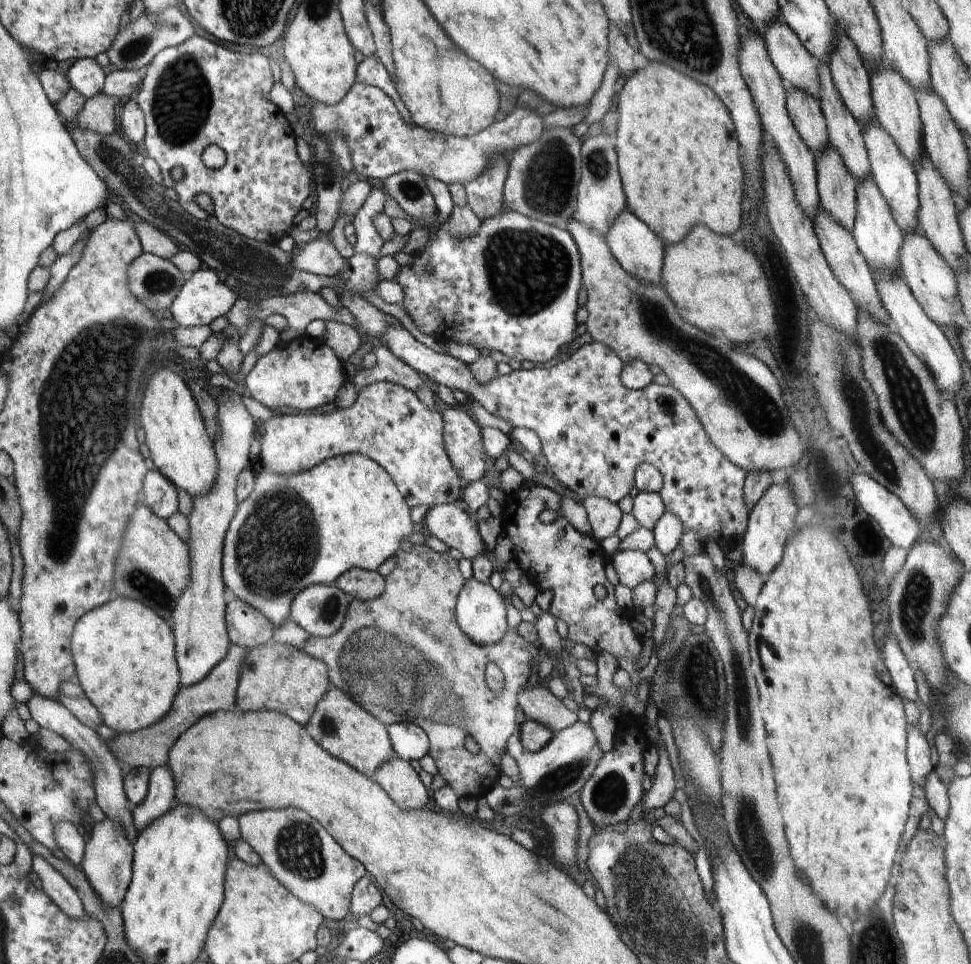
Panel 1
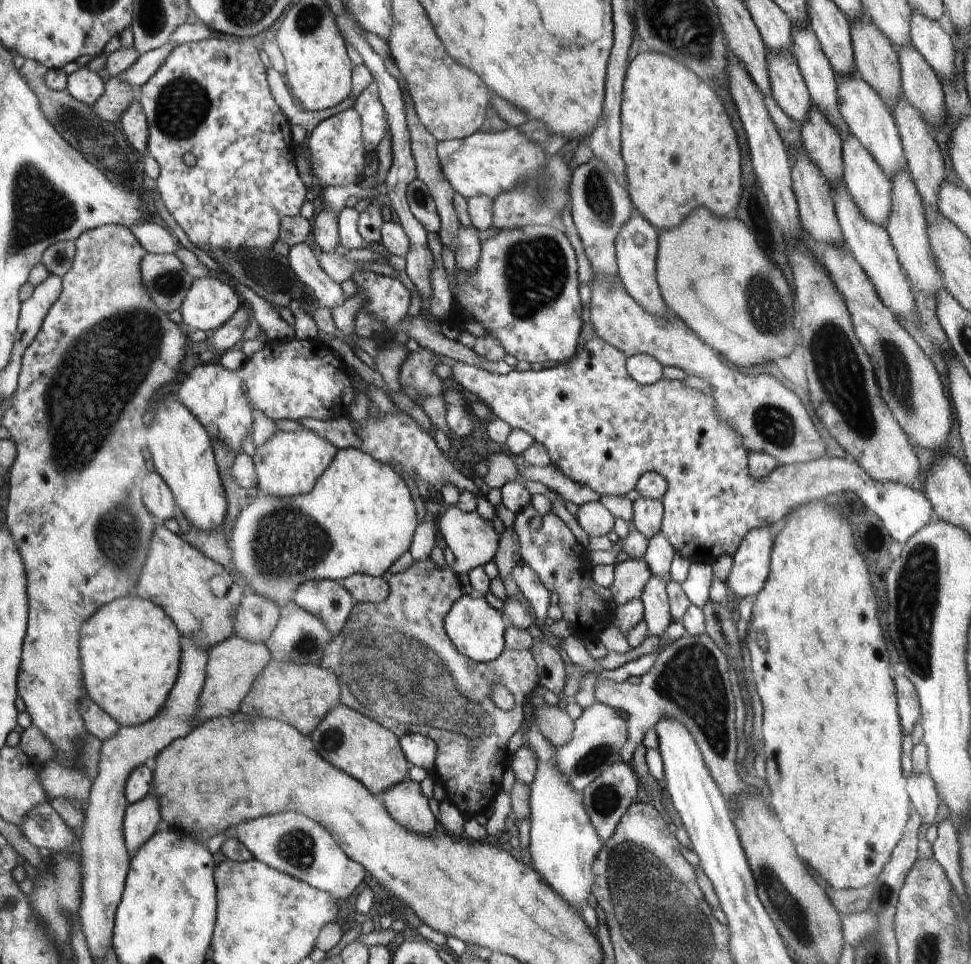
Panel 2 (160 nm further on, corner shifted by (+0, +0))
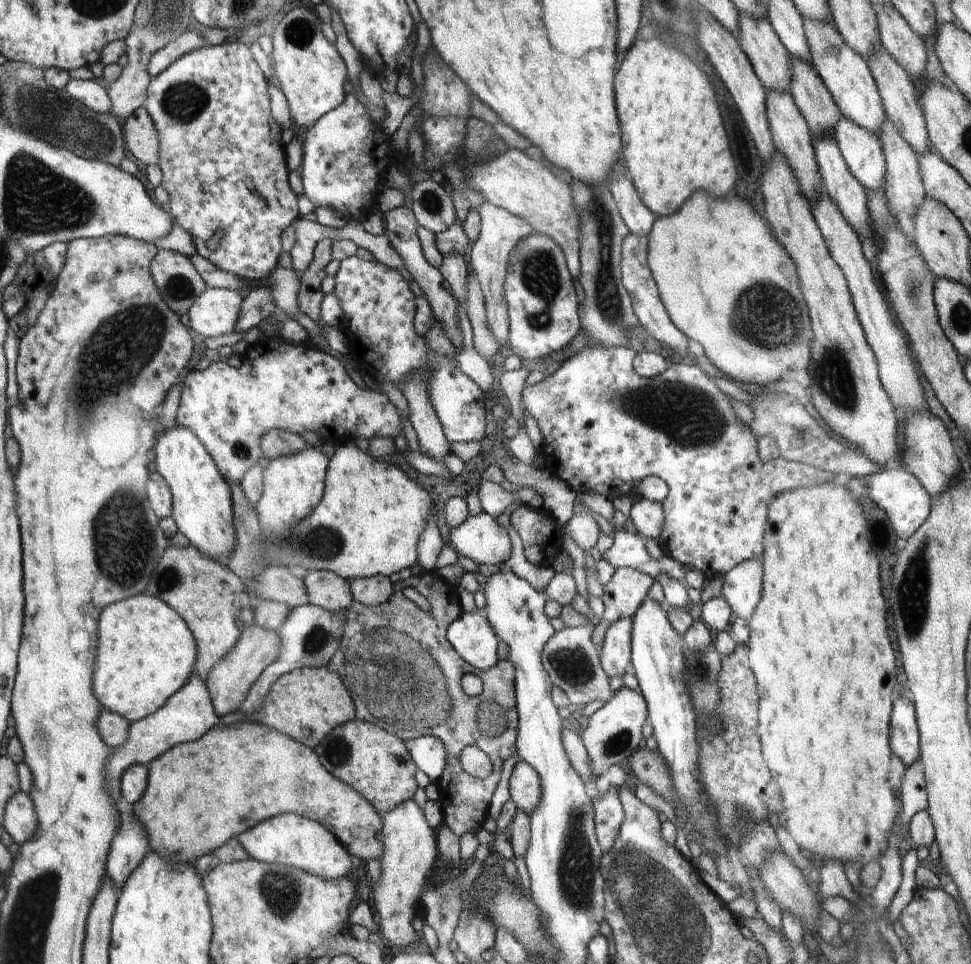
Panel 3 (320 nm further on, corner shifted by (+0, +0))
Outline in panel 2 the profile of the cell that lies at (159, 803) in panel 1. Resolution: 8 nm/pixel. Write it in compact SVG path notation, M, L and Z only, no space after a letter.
M152 790L142 800L129 803L125 812L124 839L131 859L161 825L160 802Z

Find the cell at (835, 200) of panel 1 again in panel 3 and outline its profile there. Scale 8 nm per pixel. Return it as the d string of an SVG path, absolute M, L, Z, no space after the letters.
M796 57L790 58L793 64L791 95L797 107L801 109L814 136L833 136L834 128L842 116L841 109L833 99L833 93L818 76L813 65Z

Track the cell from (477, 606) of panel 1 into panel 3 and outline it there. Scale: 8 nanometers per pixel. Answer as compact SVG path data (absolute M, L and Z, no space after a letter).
M484 611L462 613L449 627L448 639L458 656L474 668L485 671L500 662L498 636Z

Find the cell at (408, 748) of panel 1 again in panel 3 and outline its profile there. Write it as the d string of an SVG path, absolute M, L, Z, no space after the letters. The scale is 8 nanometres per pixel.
M424 735L409 740L408 747L418 770L429 776L432 783L436 783L448 763L449 751L445 744L437 736Z

